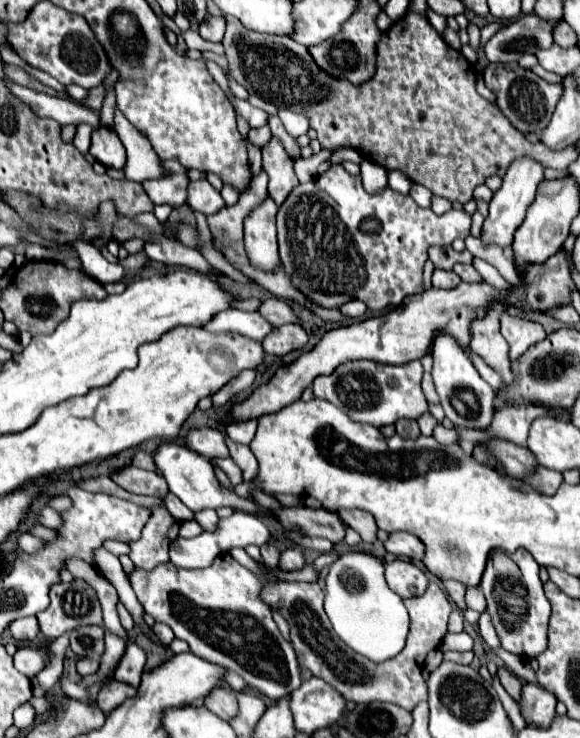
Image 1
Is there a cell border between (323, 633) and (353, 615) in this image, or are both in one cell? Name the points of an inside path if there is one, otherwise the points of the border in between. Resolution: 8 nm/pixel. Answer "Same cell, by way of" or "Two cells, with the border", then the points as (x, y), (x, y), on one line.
Two cells, with the border (324, 590), (324, 611), (332, 622), (336, 635), (350, 649), (367, 657), (370, 661), (374, 663), (384, 661)

